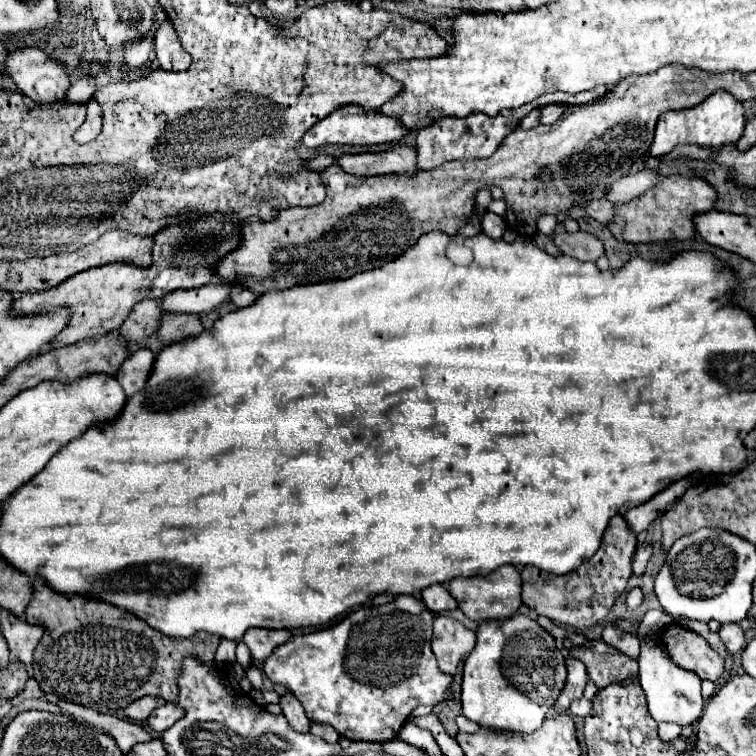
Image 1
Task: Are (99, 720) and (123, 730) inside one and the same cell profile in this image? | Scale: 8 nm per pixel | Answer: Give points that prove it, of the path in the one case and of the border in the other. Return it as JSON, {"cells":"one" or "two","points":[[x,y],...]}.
{"cells":"one","points":[[111,722]]}

